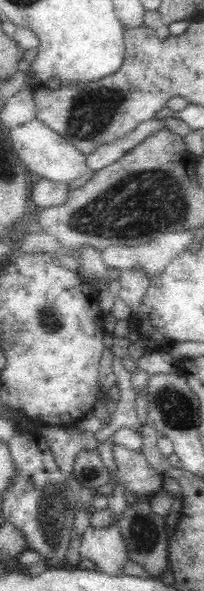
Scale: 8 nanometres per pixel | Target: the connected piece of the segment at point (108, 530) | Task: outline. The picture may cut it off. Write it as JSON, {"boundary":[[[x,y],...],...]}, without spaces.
{"boundary":[[[118,522],[113,526],[95,528],[90,526],[81,535],[79,554],[83,558],[89,558],[95,561],[95,566],[105,573],[122,573],[122,564],[128,560],[122,541],[122,536],[118,527]]]}

